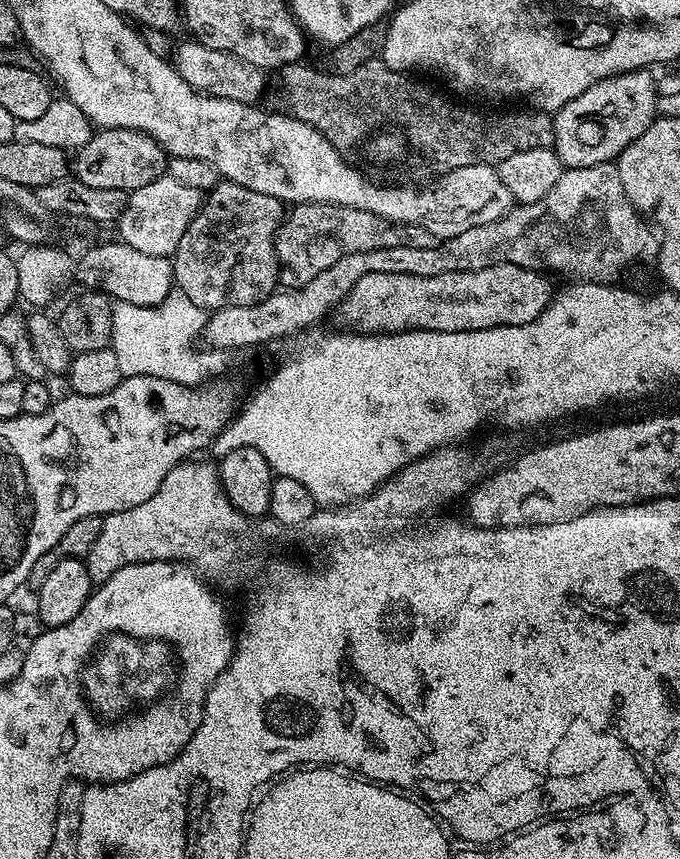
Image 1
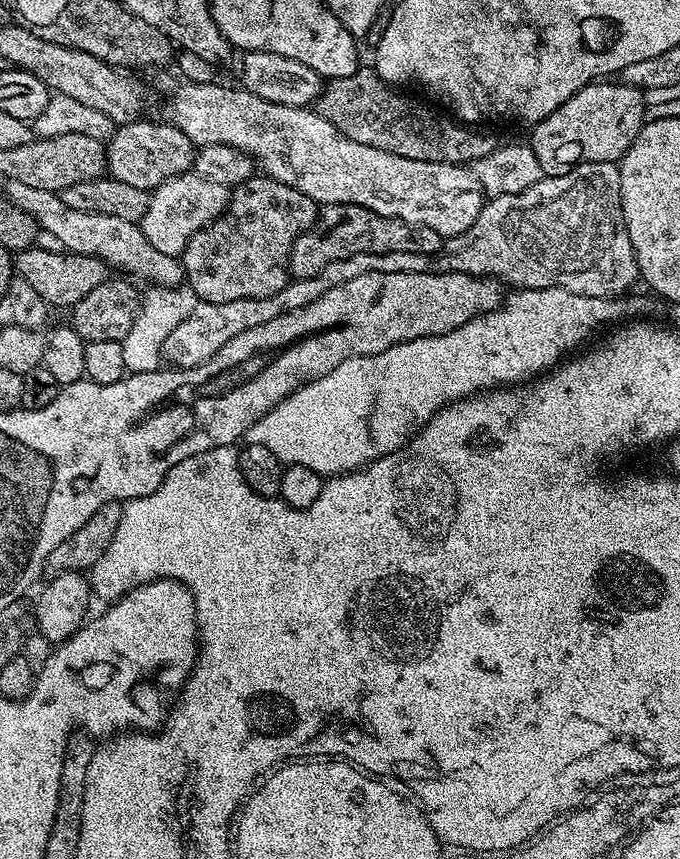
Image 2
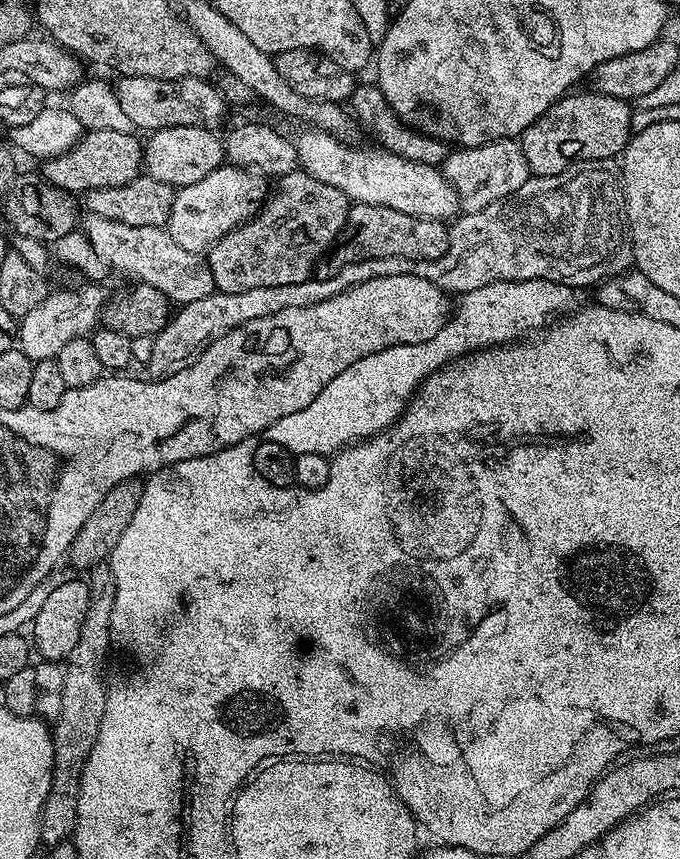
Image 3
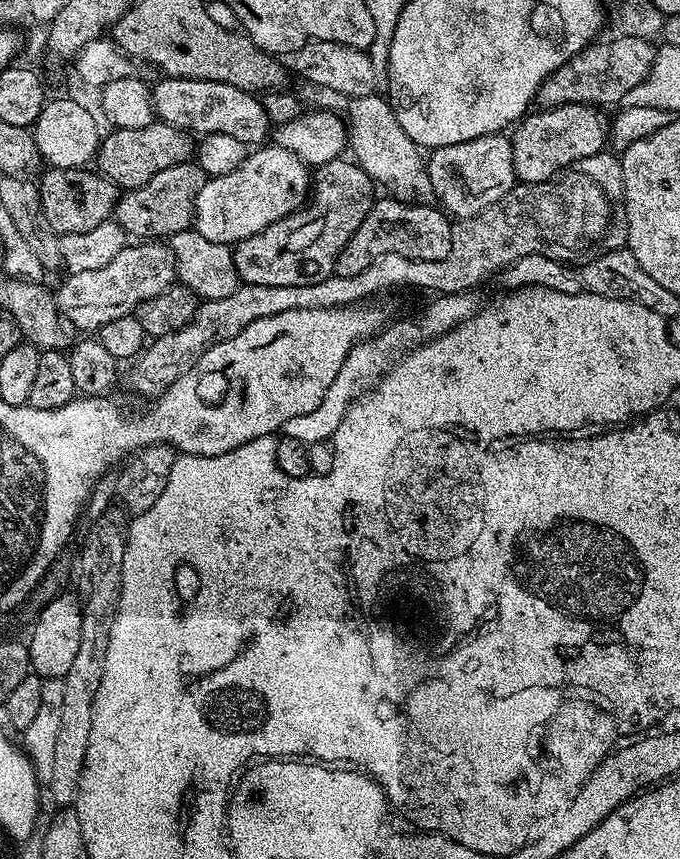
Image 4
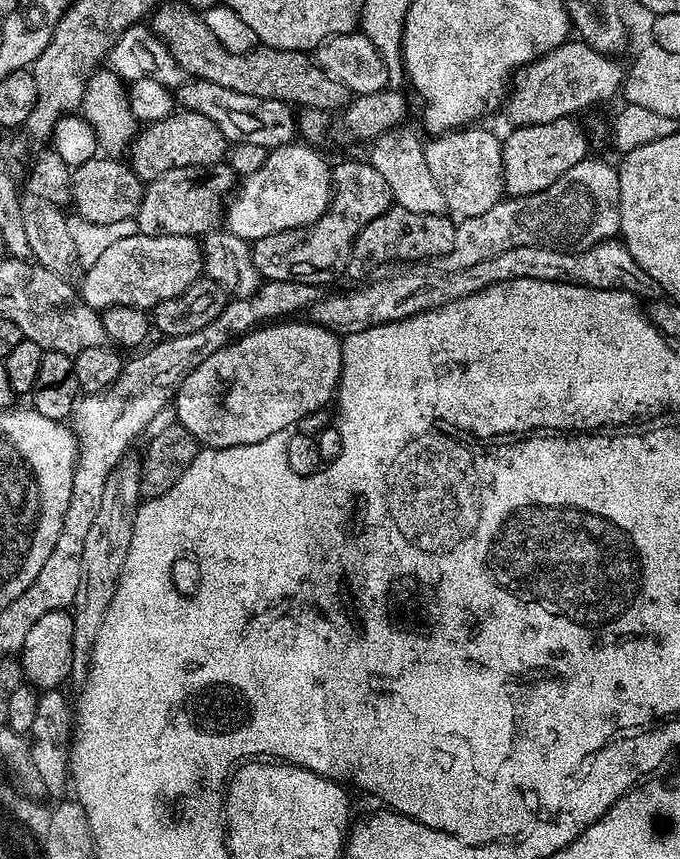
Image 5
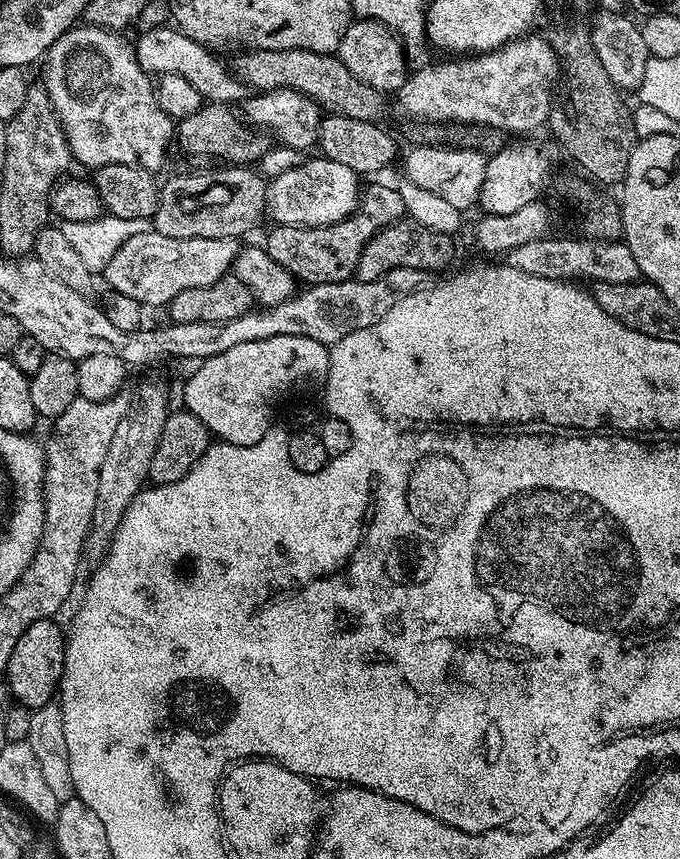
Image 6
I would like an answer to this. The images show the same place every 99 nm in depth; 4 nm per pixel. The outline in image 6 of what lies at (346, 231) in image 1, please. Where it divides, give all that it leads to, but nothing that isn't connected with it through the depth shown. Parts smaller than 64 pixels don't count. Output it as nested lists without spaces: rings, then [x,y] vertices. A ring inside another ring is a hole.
[[[407,218],[399,220],[378,230],[378,234],[374,234],[370,242],[366,242],[366,250],[362,250],[362,258],[358,258],[355,279],[374,282],[374,278],[395,268],[422,270],[426,274],[440,272],[443,268],[451,269],[452,259],[456,256],[456,248],[452,242],[454,242],[452,236],[438,234],[438,230],[430,230],[429,227]]]

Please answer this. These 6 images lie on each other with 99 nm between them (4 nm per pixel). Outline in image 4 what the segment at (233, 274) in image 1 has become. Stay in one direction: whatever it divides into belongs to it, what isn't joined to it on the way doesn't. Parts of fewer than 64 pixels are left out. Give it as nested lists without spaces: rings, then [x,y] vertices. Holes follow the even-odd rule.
[[[337,158],[319,165],[314,172],[314,187],[310,192],[311,203],[303,209],[302,214],[293,214],[287,220],[279,220],[270,226],[266,226],[266,230],[258,230],[258,234],[254,234],[250,238],[240,241],[239,244],[232,248],[232,257],[234,258],[234,266],[236,267],[237,274],[240,275],[241,281],[245,284],[253,284],[254,286],[310,286],[314,282],[322,282],[327,276],[333,275],[336,270],[336,259],[338,254],[342,254],[342,246],[346,246],[346,242],[350,242],[350,238],[354,238],[354,230],[358,230],[358,226],[362,226],[362,222],[366,218],[366,214],[370,214],[373,204],[378,199],[377,185],[368,177],[366,170],[362,170],[359,164],[353,162],[351,159],[344,160],[345,158]]]

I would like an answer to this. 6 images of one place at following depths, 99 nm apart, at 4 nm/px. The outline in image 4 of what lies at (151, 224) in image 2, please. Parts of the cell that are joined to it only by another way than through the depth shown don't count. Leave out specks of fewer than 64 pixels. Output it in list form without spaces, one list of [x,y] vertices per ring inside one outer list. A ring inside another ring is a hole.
[[[260,146],[244,160],[242,166],[238,166],[238,170],[205,179],[196,195],[194,231],[202,234],[202,238],[210,238],[210,242],[235,246],[258,234],[258,230],[266,230],[266,226],[299,213],[309,196],[309,165],[285,148]]]

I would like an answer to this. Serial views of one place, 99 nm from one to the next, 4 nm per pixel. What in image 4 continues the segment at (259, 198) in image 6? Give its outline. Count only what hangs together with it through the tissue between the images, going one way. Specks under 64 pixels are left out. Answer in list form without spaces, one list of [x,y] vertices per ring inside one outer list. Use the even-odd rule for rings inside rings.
[[[195,163],[170,166],[162,174],[154,174],[146,186],[125,191],[116,204],[114,219],[132,238],[171,238],[175,232],[189,231],[194,224],[196,195],[205,179]]]

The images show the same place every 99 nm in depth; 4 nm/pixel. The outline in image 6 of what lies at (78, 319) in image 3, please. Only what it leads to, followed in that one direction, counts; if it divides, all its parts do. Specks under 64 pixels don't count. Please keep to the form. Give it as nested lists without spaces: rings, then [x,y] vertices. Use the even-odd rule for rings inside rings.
[[[156,231],[134,234],[110,258],[104,267],[103,279],[108,279],[107,287],[118,294],[126,294],[130,298],[138,298],[138,302],[149,309],[167,306],[182,290],[194,290],[194,286],[210,286],[210,282],[218,282],[223,276],[229,275],[230,269],[236,263],[236,255],[242,247],[236,238],[166,238],[166,234]]]

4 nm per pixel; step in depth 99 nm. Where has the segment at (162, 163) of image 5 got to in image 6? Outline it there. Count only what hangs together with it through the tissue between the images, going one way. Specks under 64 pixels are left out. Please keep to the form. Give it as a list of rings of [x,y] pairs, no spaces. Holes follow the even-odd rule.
[[[205,103],[194,114],[179,121],[174,132],[174,140],[188,156],[209,156],[212,162],[227,162],[232,166],[252,166],[266,154],[270,140],[263,131],[257,130],[245,122],[226,104]]]

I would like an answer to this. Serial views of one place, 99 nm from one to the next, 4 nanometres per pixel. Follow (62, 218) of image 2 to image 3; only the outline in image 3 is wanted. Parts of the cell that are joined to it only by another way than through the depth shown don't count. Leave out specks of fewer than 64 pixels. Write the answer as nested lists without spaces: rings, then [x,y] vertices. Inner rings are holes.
[[[89,215],[87,219],[88,221],[82,224],[82,231],[93,244],[98,258],[104,261],[109,269],[117,268],[118,271],[133,276],[133,281],[162,290],[162,294],[166,294],[166,298],[173,305],[183,306],[198,302],[198,298],[206,298],[215,289],[216,283],[208,269],[207,259],[201,253],[182,250],[182,246],[178,246],[178,242],[174,242],[174,238],[163,227],[126,226],[126,222],[114,222],[110,218],[94,215]]]

